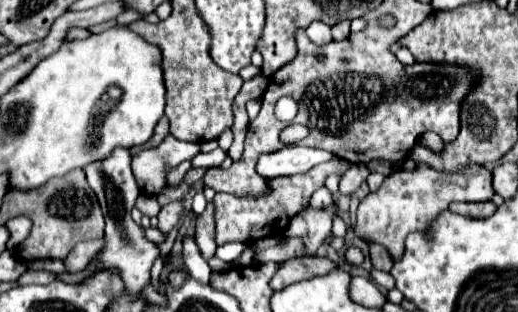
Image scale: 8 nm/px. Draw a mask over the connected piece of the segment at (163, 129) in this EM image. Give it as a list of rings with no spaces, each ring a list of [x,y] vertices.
[[[163,117],[163,119],[159,119],[159,123],[157,123],[157,127],[155,127],[155,133],[153,133],[153,137],[145,143],[145,147],[155,147],[159,141],[163,141],[163,137],[169,133],[169,121],[167,121],[167,117]]]

